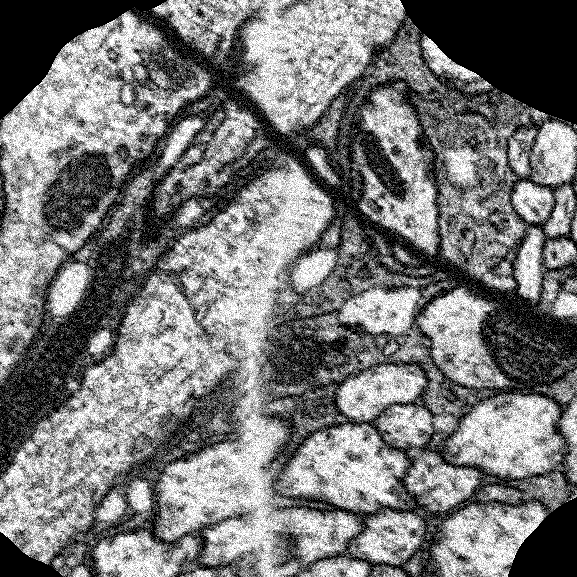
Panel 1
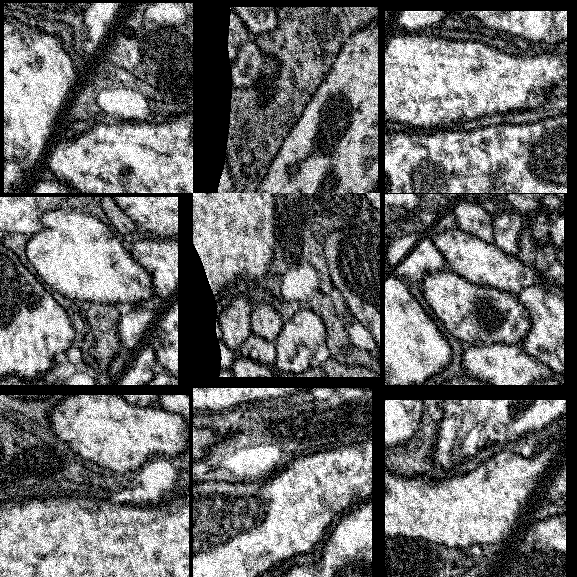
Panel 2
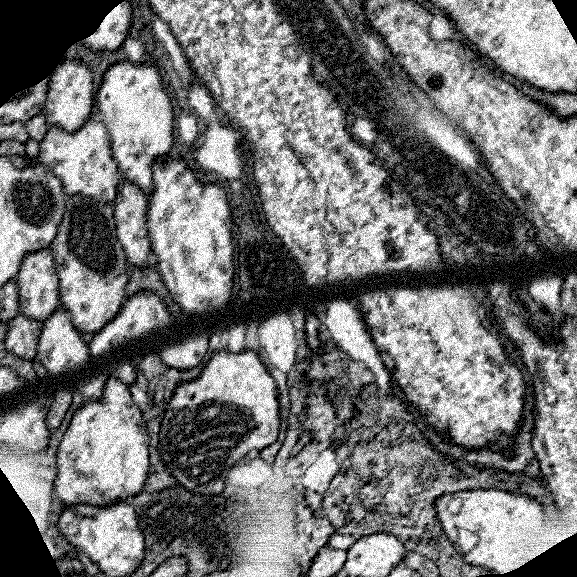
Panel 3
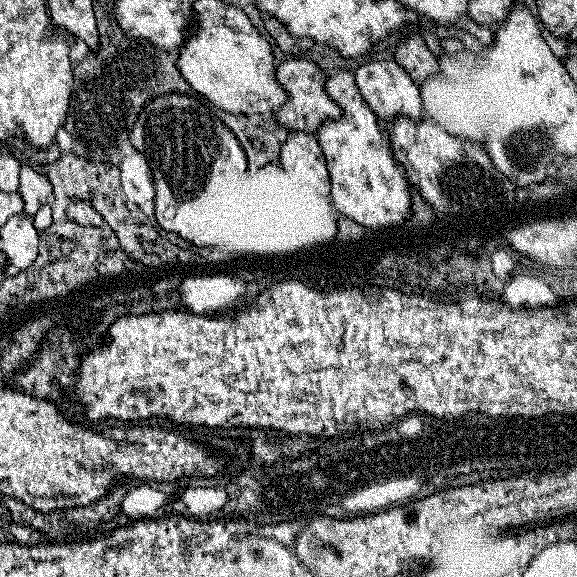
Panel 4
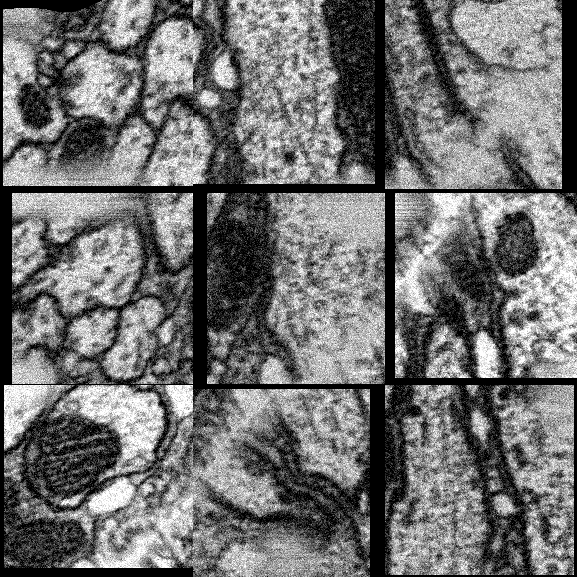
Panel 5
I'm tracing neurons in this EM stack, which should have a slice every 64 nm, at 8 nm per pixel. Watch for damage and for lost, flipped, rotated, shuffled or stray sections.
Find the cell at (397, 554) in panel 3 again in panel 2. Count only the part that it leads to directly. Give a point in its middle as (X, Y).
(258, 13)

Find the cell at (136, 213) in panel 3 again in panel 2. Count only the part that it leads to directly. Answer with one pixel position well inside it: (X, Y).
(507, 367)

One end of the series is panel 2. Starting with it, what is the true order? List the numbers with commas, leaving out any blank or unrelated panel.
2, 1, 5, 4, 3

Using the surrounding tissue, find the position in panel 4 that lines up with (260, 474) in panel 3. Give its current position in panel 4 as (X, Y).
(133, 190)

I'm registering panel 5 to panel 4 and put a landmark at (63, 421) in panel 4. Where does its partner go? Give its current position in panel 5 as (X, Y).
(409, 520)

